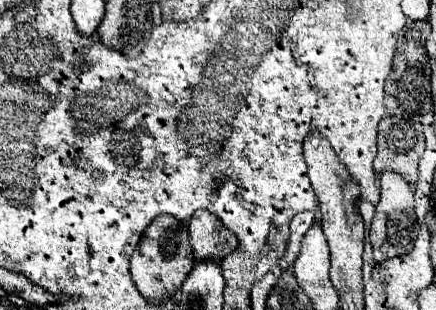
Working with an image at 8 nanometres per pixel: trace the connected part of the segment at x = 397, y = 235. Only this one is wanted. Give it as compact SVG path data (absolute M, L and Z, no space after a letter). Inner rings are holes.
M390 171L384 173L380 203L376 205L376 217L370 227L370 243L374 249L376 263L384 263L386 259L400 257L414 247L420 227L412 209L414 209L414 191L410 189L410 185L406 185L406 181L398 173L390 173Z

